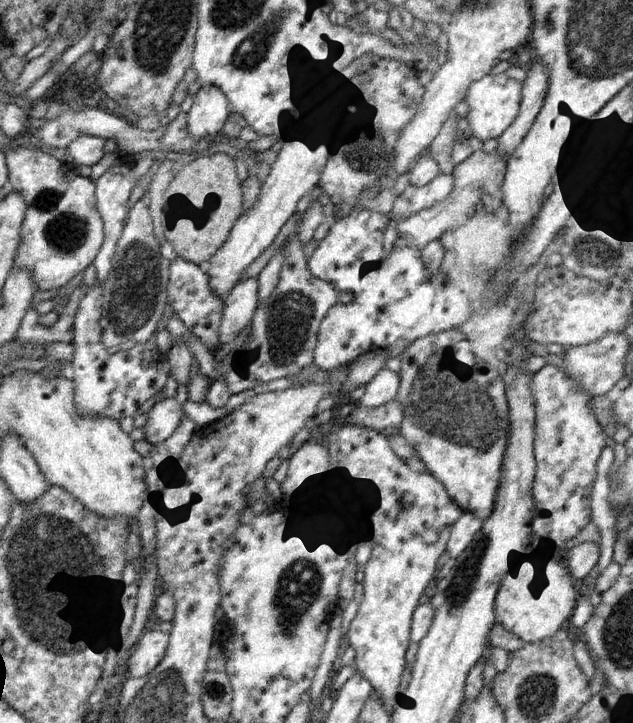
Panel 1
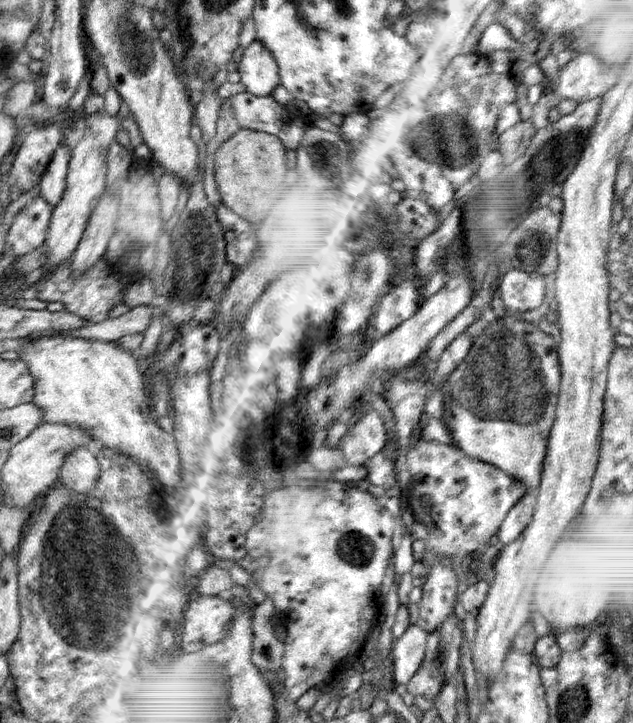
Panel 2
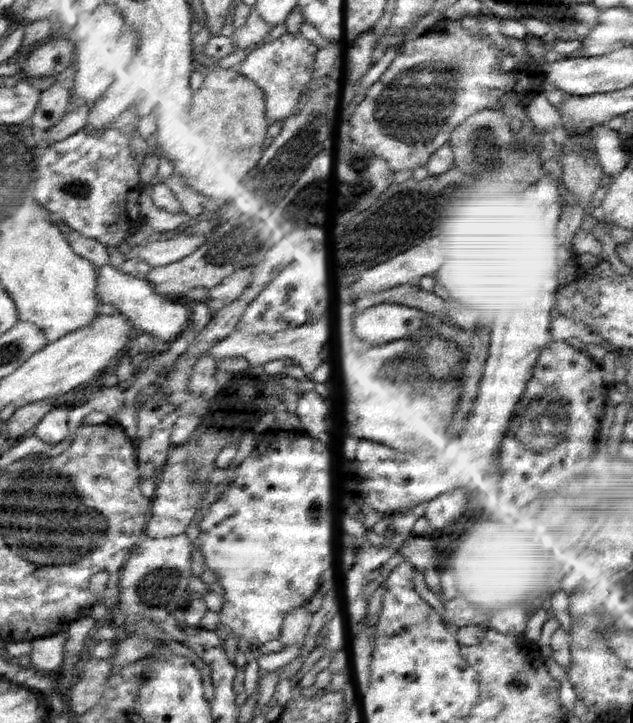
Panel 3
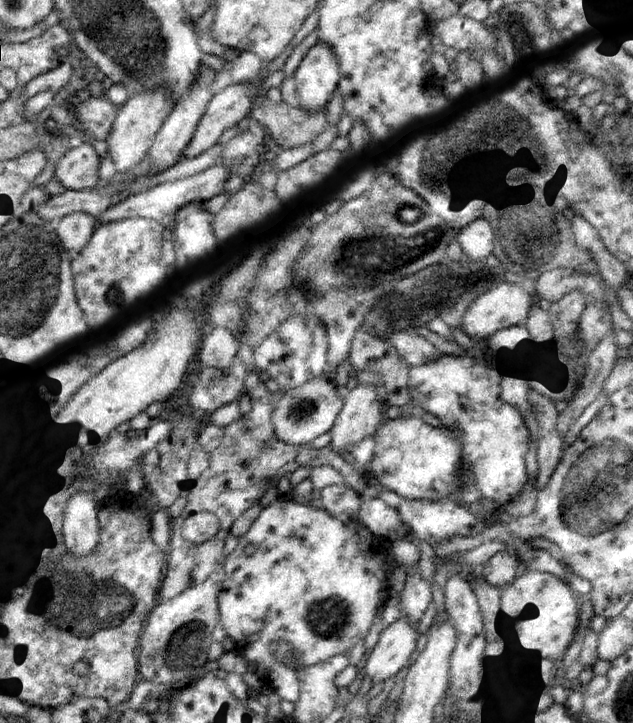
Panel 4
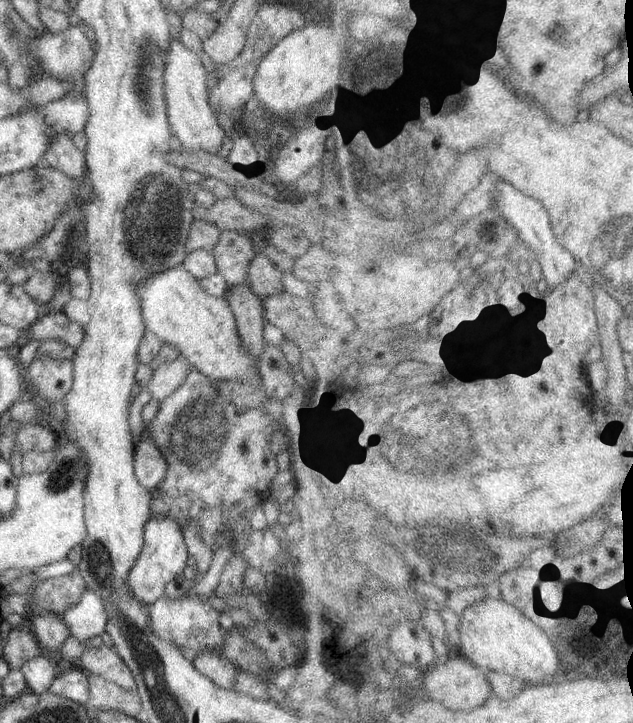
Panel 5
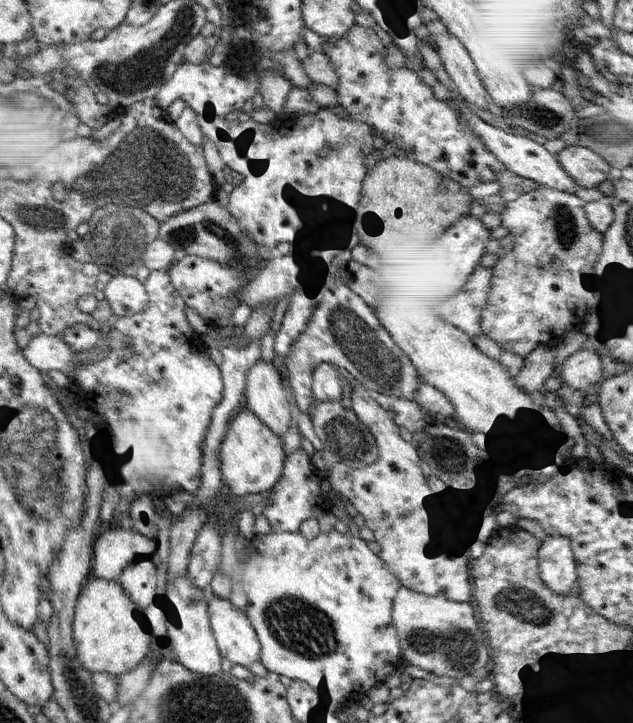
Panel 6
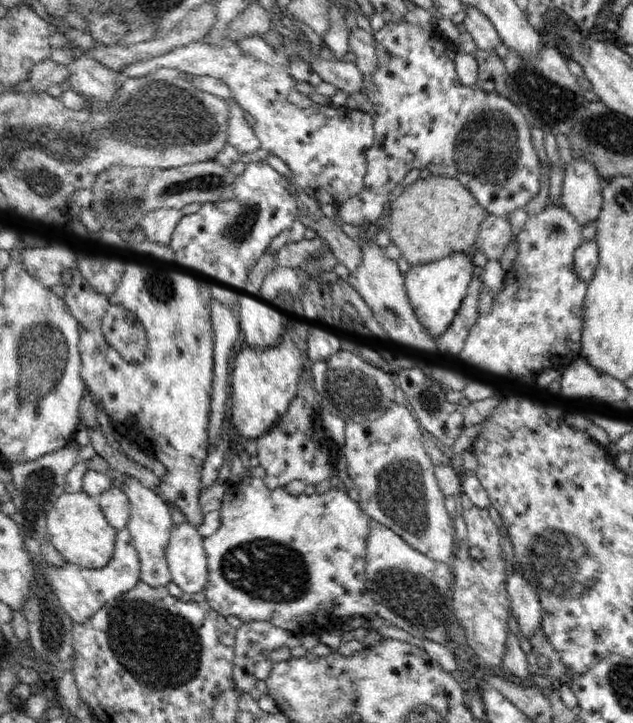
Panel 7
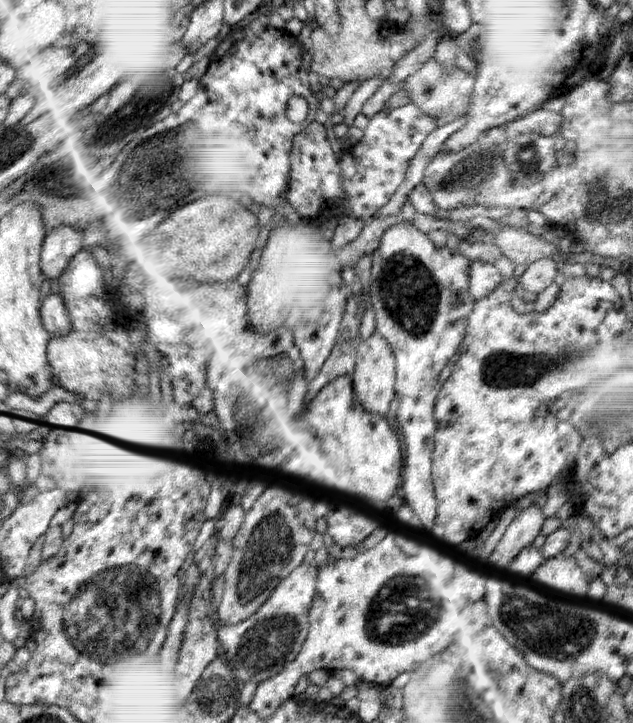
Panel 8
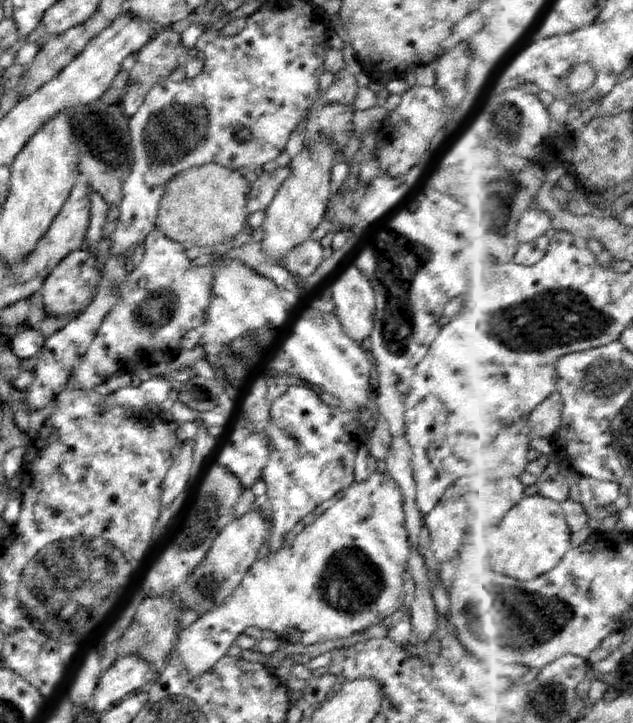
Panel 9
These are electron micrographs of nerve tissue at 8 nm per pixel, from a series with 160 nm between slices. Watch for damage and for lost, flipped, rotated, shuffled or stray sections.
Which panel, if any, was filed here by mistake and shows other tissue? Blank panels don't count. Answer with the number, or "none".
5

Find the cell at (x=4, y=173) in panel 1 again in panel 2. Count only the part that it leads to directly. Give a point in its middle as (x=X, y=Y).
(x=53, y=185)

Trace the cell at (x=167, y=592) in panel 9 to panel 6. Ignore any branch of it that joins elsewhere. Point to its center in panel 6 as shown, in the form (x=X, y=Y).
(x=392, y=498)

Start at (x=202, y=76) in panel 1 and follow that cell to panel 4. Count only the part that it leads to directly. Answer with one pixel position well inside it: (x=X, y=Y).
(x=372, y=17)

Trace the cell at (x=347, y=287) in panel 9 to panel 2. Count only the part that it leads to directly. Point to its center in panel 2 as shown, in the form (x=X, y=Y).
(x=364, y=440)

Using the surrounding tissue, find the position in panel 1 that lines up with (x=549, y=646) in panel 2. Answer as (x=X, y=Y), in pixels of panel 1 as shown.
(x=511, y=651)

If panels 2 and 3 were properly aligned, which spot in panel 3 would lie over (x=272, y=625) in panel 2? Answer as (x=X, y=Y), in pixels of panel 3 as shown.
(x=208, y=590)

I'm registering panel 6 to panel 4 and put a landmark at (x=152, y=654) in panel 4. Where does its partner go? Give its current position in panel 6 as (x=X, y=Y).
(x=479, y=655)

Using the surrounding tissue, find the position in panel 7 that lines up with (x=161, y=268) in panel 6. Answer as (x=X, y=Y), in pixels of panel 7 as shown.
(x=166, y=227)

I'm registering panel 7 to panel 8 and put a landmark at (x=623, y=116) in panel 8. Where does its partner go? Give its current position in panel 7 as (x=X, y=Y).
(x=0, y=71)

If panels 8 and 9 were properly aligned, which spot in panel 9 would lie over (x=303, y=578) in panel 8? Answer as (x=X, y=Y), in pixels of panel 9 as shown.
(x=241, y=543)

